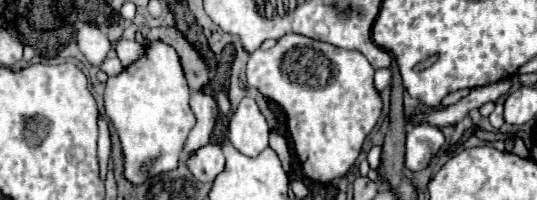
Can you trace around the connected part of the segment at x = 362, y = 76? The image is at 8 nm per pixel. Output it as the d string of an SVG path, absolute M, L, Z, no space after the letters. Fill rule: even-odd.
M289 33L280 38L269 50L257 49L248 60L248 85L278 103L288 117L288 129L294 141L296 155L308 179L318 183L332 183L346 175L356 163L362 143L378 123L382 113L382 97L374 87L374 69L360 51L332 47L330 43L314 41L304 35Z

